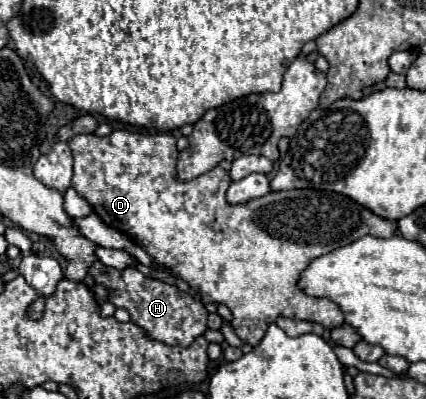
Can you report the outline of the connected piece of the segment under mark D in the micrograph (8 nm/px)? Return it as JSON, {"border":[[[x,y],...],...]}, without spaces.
{"border":[[[113,130],[109,136],[105,138],[99,138],[95,134],[81,134],[81,136],[73,136],[69,140],[69,148],[73,152],[73,158],[75,158],[75,174],[73,174],[73,188],[77,190],[79,196],[83,196],[91,208],[95,210],[95,214],[111,228],[119,230],[119,232],[125,232],[127,236],[131,236],[131,240],[135,240],[137,244],[141,244],[143,250],[147,250],[147,254],[153,258],[155,266],[159,270],[165,270],[167,274],[179,278],[179,280],[185,280],[203,300],[203,304],[225,304],[231,314],[233,314],[233,330],[235,334],[251,344],[251,346],[257,346],[263,338],[263,334],[267,332],[267,326],[273,324],[279,316],[287,316],[287,318],[297,318],[297,320],[309,320],[309,322],[317,322],[325,328],[335,328],[335,326],[341,326],[343,324],[343,312],[339,310],[339,306],[335,306],[331,300],[327,298],[311,298],[307,296],[305,292],[301,292],[297,288],[297,278],[301,274],[301,270],[307,268],[307,264],[311,260],[315,260],[317,256],[323,256],[339,246],[345,246],[345,244],[351,244],[367,234],[371,236],[379,236],[379,238],[389,238],[395,234],[395,222],[391,220],[385,220],[381,216],[375,216],[371,210],[359,206],[357,202],[349,200],[347,196],[341,196],[341,194],[335,194],[335,192],[323,192],[323,190],[289,190],[289,192],[269,192],[267,196],[261,196],[257,200],[251,200],[247,204],[237,204],[237,206],[231,206],[227,204],[225,200],[225,192],[227,192],[227,186],[231,184],[231,178],[229,174],[223,170],[223,168],[213,168],[209,170],[207,174],[201,174],[193,180],[187,180],[187,182],[179,182],[176,174],[176,163],[179,156],[179,150],[176,146],[176,138],[173,134],[163,134],[163,132],[141,132],[141,130]]]}

